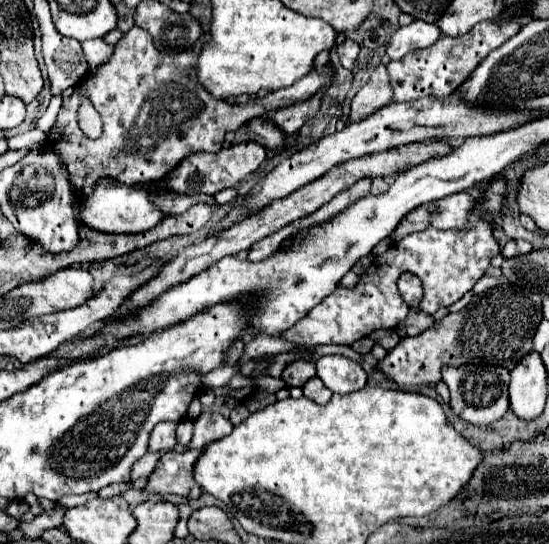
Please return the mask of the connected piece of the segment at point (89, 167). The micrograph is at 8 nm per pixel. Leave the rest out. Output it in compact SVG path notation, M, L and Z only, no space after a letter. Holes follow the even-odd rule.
M131 27L117 41L113 57L89 71L89 75L75 87L75 93L57 115L55 127L61 139L53 143L53 151L67 163L79 199L91 195L99 177L115 177L127 185L155 183L187 155L197 151L219 151L227 131L237 131L243 123L261 117L267 111L291 107L309 99L321 85L331 83L335 75L335 71L325 65L313 69L295 85L269 91L265 97L253 97L245 105L227 103L211 97L197 79L197 57L209 39L209 33L205 33L195 49L171 57L155 49L151 35L145 29ZM83 97L91 99L103 119L103 135L95 141L87 139L77 123L77 109Z

